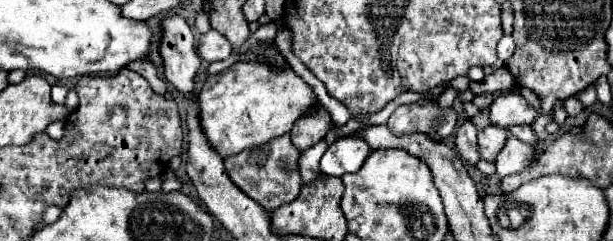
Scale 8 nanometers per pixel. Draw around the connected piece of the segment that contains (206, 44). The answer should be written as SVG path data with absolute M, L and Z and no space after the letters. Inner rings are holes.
M205 32L199 38L199 46L197 46L199 54L203 60L207 62L217 62L217 60L225 60L231 56L233 46L229 44L229 40L225 36L221 36L219 32Z

